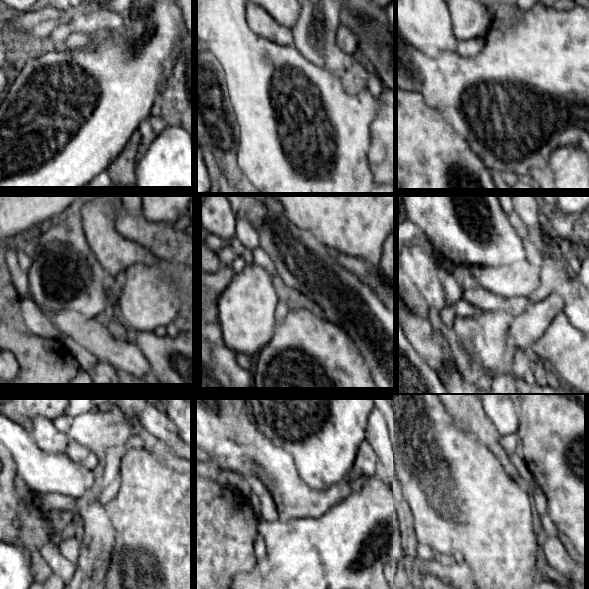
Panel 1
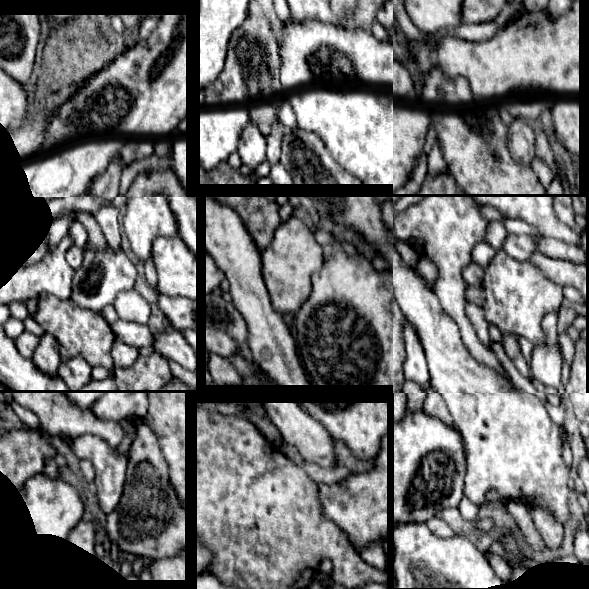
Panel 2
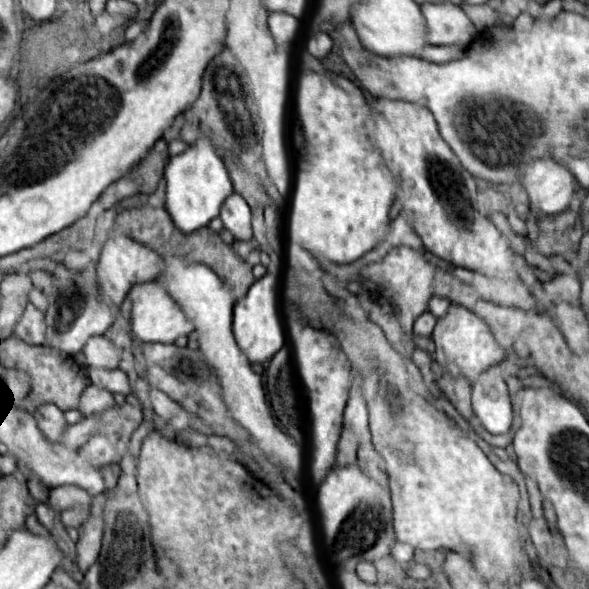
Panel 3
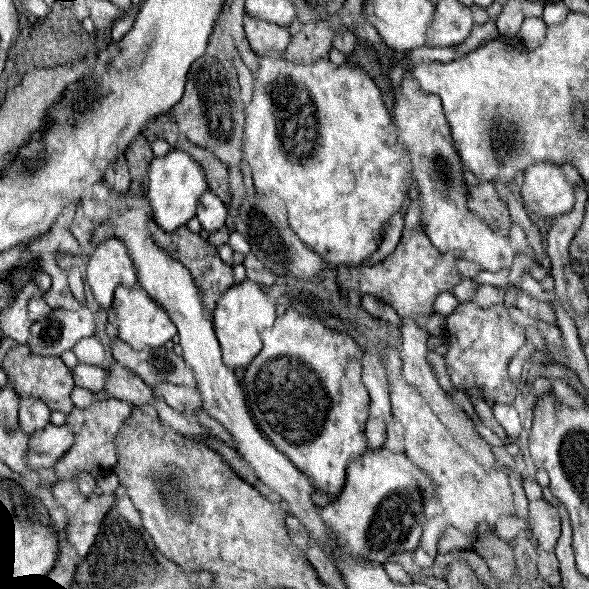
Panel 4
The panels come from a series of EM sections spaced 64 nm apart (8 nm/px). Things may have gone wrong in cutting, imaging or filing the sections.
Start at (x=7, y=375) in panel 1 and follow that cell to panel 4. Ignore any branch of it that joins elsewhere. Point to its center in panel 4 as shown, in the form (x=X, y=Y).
(x=5, y=409)

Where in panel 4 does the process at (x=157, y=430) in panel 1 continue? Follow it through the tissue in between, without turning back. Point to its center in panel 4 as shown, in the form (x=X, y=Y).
(x=123, y=385)

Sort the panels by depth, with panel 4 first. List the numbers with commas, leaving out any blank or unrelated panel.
4, 2, 3, 1

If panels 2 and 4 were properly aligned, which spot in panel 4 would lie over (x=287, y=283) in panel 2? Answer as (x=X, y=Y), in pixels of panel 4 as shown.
(x=239, y=338)

